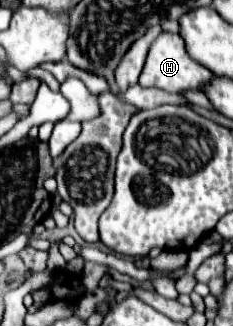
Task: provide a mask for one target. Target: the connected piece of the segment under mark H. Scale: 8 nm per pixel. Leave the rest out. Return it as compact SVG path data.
M163 31L149 47L149 55L145 59L145 67L143 67L139 83L141 83L141 87L159 87L169 93L179 93L181 89L199 89L211 77L213 77L213 73L207 67L203 67L201 63L193 61L187 55L185 43L177 33Z

